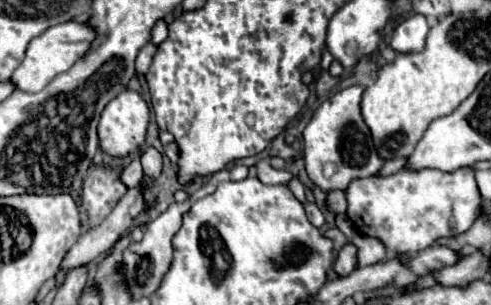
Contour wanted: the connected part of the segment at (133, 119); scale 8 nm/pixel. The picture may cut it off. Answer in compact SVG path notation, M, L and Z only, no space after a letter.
M125 89L113 101L109 101L107 107L101 113L99 145L101 145L103 153L107 153L109 157L127 157L127 155L141 149L141 145L147 137L147 127L149 127L149 107L147 107L147 103L141 99L141 95L137 91Z

